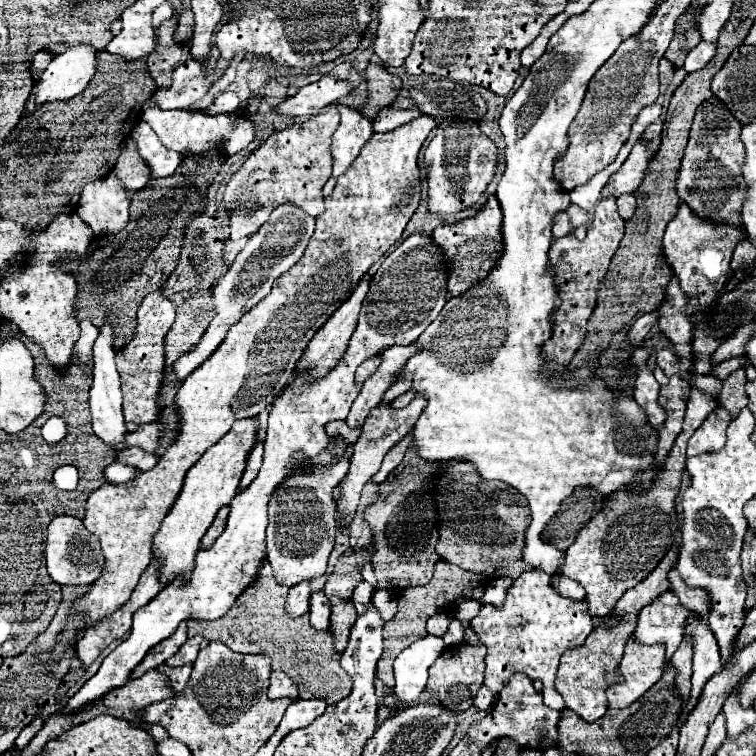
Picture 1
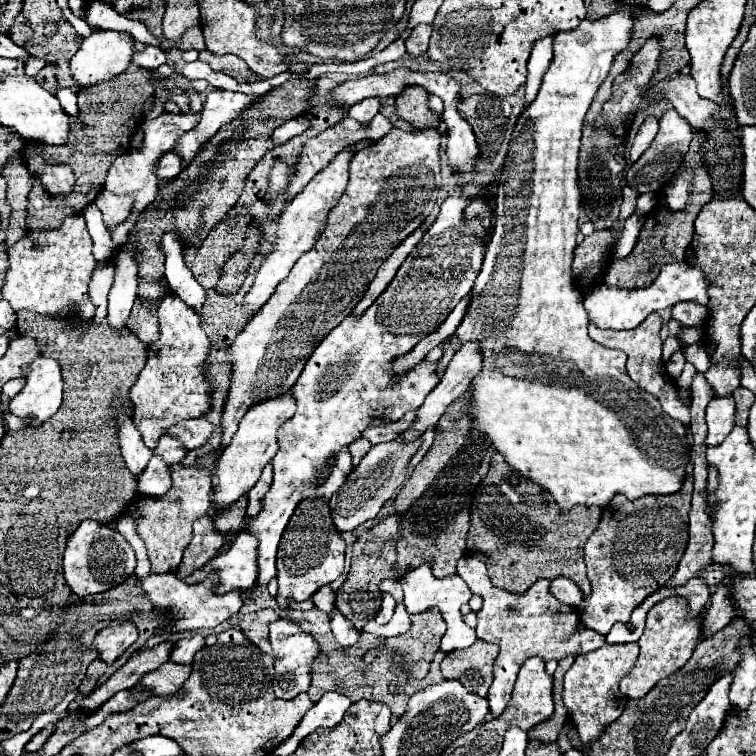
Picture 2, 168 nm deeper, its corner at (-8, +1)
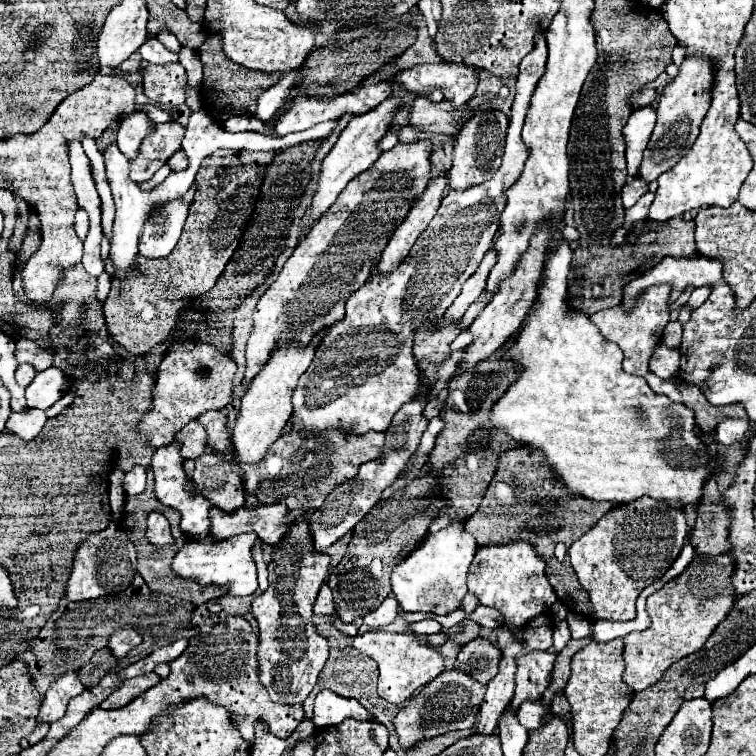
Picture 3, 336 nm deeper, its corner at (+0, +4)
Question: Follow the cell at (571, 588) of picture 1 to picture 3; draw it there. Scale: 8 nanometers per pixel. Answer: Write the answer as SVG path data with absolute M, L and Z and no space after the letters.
M516 540L498 546L480 546L468 572L468 590L480 598L482 606L502 612L504 620L524 626L530 618L546 612L558 602L544 572L545 562L526 540Z

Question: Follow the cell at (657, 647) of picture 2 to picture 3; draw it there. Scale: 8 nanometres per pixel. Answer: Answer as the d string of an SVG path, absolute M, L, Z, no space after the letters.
M696 554L680 576L670 580L662 590L648 598L648 614L652 618L650 630L632 632L624 638L624 682L632 690L646 690L648 686L662 680L664 672L674 662L702 648L716 626L728 616L734 600L738 598L732 584L734 568L736 560L730 554L720 554L714 558Z

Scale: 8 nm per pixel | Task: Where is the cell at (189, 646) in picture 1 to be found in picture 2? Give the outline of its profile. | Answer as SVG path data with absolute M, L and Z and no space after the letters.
M194 635L190 639L180 639L174 645L174 655L170 655L170 661L180 663L180 665L190 665L194 655L204 647L204 637L202 635Z

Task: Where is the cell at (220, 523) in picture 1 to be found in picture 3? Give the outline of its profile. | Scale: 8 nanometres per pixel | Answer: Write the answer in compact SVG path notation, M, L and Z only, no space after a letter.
M206 452L194 462L196 470L192 474L192 482L198 490L202 488L202 496L208 498L212 506L230 512L244 504L242 476L228 456L220 452Z

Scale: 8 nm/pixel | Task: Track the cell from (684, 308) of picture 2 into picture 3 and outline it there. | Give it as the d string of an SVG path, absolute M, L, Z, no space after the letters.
M700 286L700 288L696 288L696 290L692 292L692 296L690 296L688 304L690 304L692 308L702 306L702 304L706 302L706 298L710 296L710 292L712 292L712 286Z

